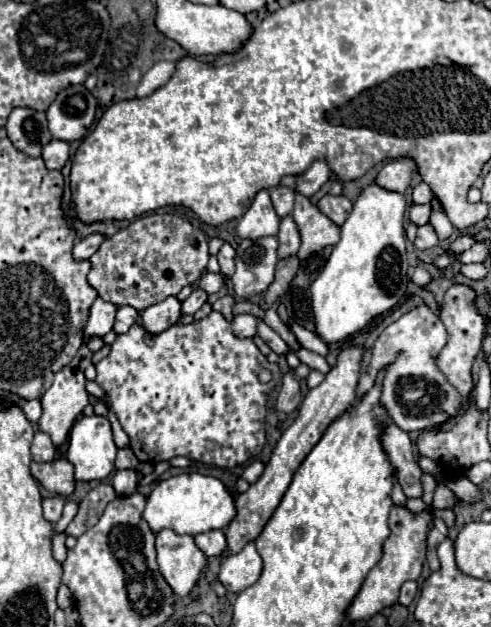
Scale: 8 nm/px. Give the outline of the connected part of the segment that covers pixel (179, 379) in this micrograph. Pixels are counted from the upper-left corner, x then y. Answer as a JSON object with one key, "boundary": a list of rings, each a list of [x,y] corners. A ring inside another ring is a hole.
{"boundary":[[[211,312],[207,318],[203,320],[197,320],[197,322],[191,322],[191,324],[173,324],[171,328],[163,330],[161,334],[151,334],[147,332],[141,324],[133,324],[129,328],[127,334],[121,334],[117,336],[115,344],[111,346],[111,352],[107,358],[103,358],[97,366],[97,378],[95,382],[107,392],[109,396],[109,402],[111,402],[111,408],[113,412],[117,414],[123,430],[127,432],[129,436],[129,448],[133,450],[133,454],[137,456],[137,460],[141,462],[161,462],[161,460],[171,460],[175,456],[187,456],[189,460],[195,460],[195,462],[203,462],[203,464],[213,464],[213,466],[219,466],[219,468],[235,468],[235,466],[243,466],[245,462],[249,462],[253,456],[257,456],[261,450],[263,450],[263,444],[265,444],[265,414],[267,414],[267,396],[271,394],[271,390],[275,388],[277,380],[281,378],[281,372],[279,372],[279,366],[277,364],[271,364],[267,362],[267,358],[259,352],[259,348],[253,344],[251,338],[237,338],[233,334],[233,326],[219,314],[219,312]],[[261,368],[267,368],[273,372],[273,380],[269,384],[261,384],[259,378],[257,378],[257,372]]]}

